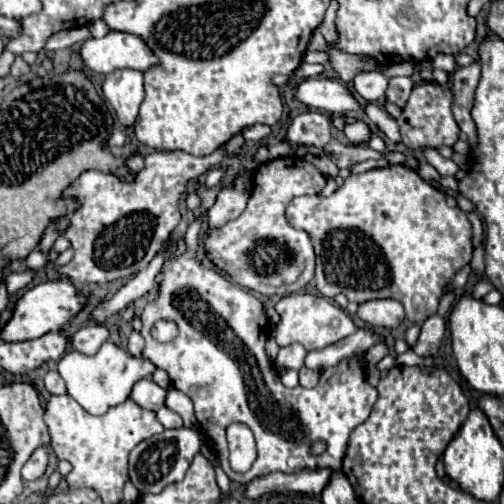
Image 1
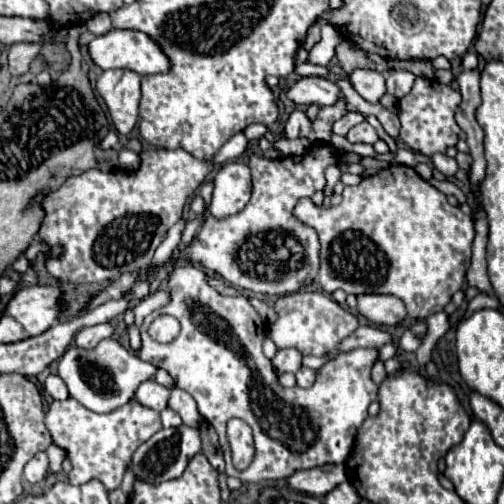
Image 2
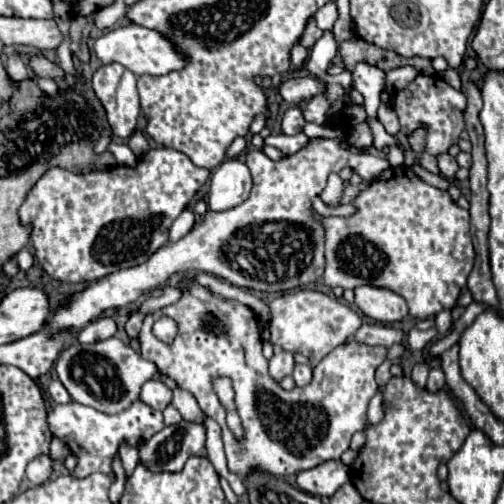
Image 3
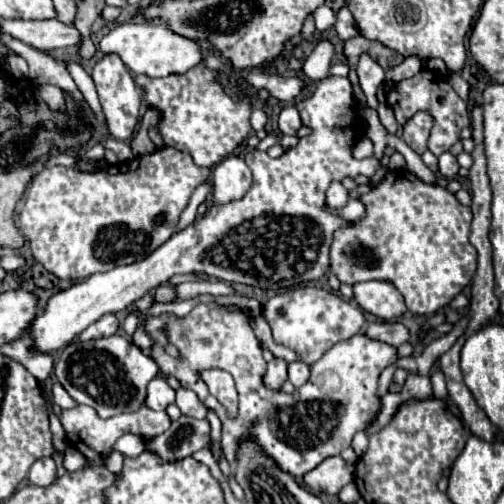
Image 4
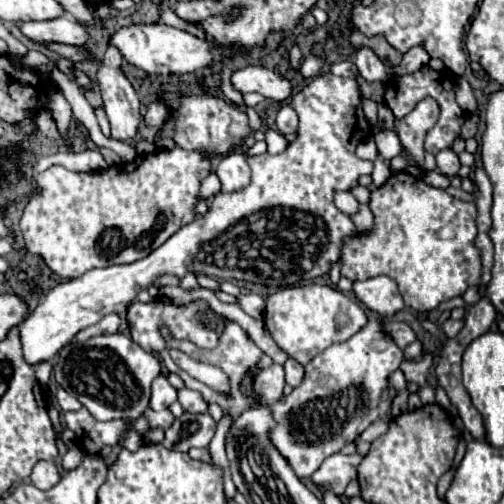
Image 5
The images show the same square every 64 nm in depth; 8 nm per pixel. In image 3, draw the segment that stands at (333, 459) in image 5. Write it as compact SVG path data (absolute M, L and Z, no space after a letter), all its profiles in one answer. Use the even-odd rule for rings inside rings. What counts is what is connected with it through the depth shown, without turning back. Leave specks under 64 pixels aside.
M328 460L312 470L304 470L296 476L296 486L314 496L332 496L344 482L348 482L348 466L340 460Z

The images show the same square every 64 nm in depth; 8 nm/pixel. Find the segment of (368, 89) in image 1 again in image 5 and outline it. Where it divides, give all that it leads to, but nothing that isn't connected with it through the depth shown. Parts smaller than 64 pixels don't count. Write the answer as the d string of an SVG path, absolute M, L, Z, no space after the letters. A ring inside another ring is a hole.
M370 48L358 50L356 56L354 56L354 64L356 64L360 76L362 76L366 82L386 80L386 66L382 64L382 60L380 60Z

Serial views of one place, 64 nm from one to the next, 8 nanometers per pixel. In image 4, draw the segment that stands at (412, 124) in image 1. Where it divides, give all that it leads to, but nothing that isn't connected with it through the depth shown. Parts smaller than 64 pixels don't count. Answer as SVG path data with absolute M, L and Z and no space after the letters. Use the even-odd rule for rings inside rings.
M426 68L420 70L414 78L408 78L408 80L402 80L400 84L396 84L388 92L388 104L392 106L399 125L404 125L418 110L422 112L422 104L424 104L424 110L434 118L434 126L432 126L432 132L428 138L428 150L434 156L440 156L452 144L456 144L460 140L462 128L470 126L468 104L452 90L452 86L448 84L448 80L444 76L436 76L434 72L430 72Z

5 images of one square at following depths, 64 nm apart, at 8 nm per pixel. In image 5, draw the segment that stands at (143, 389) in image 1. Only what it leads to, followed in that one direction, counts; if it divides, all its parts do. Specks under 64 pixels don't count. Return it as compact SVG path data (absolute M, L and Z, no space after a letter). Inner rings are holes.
M160 374L160 376L152 382L150 408L152 408L152 410L164 410L164 408L168 408L172 402L176 402L176 390L174 390L172 384L168 382L168 378L166 378L164 374Z

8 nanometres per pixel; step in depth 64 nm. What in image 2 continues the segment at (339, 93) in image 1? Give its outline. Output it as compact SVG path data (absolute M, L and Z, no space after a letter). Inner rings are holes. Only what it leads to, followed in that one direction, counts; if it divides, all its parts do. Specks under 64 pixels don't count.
M300 78L290 90L288 98L300 106L316 104L320 108L334 106L342 98L342 90L328 78Z

